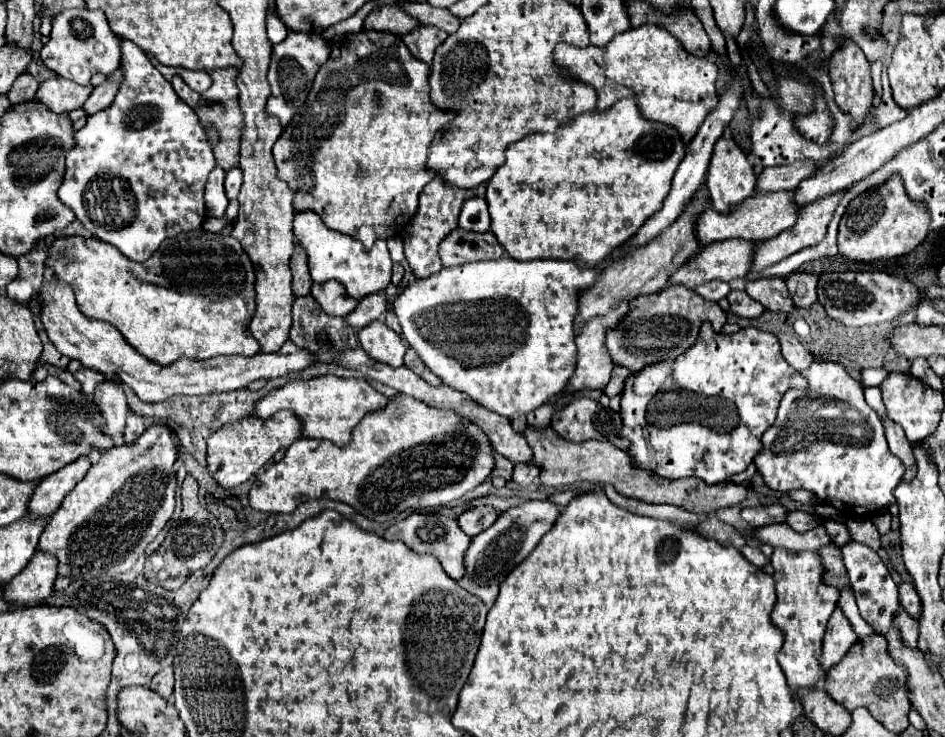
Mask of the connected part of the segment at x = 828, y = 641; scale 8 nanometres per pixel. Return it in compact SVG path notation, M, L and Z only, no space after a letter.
M836 608L828 620L828 628L822 640L822 656L818 658L820 668L828 672L832 666L836 666L856 640L858 636L854 634L850 622L844 618L840 608Z

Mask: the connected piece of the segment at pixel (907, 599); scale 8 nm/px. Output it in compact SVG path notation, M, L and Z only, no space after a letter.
M900 582L898 584L898 600L900 600L900 606L912 618L916 618L916 614L920 614L920 598L918 598L918 594L916 594L916 590L910 582Z

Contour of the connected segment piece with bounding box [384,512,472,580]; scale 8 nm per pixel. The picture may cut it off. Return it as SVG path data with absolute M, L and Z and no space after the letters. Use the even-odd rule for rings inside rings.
M410 514L406 520L402 522L396 522L394 526L390 526L386 532L384 532L384 538L388 540L400 540L404 542L410 550L418 552L418 554L432 554L436 556L440 562L442 562L442 568L444 572L454 578L454 580L460 580L466 572L464 568L464 554L472 542L470 536L466 536L458 522L452 520L452 518L446 518L446 516L438 516L438 514Z

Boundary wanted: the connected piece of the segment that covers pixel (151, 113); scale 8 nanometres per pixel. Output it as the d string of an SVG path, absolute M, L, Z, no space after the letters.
M122 40L122 72L124 80L114 102L88 116L86 126L74 134L76 146L66 154L66 174L58 198L74 210L76 220L82 222L94 238L116 246L134 262L146 262L166 238L202 226L206 218L204 184L216 160L196 112L186 102L180 102L172 84L134 42Z

